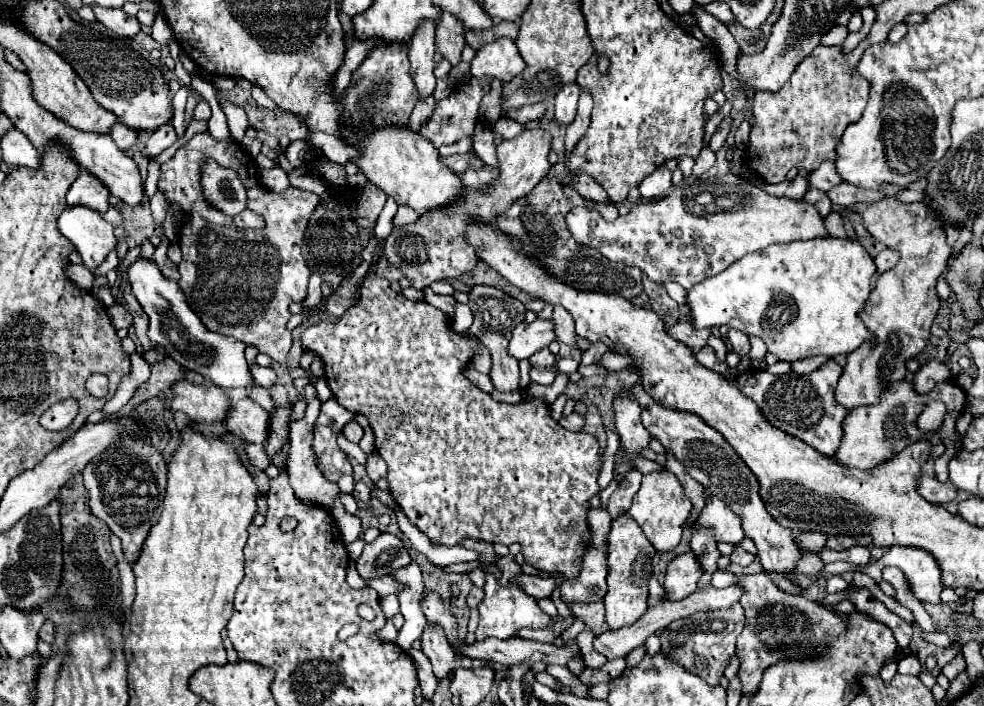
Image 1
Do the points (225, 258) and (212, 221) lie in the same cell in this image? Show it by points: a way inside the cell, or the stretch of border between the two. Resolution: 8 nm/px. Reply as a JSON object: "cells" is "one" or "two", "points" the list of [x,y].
{"cells":"one","points":[[219,239]]}

